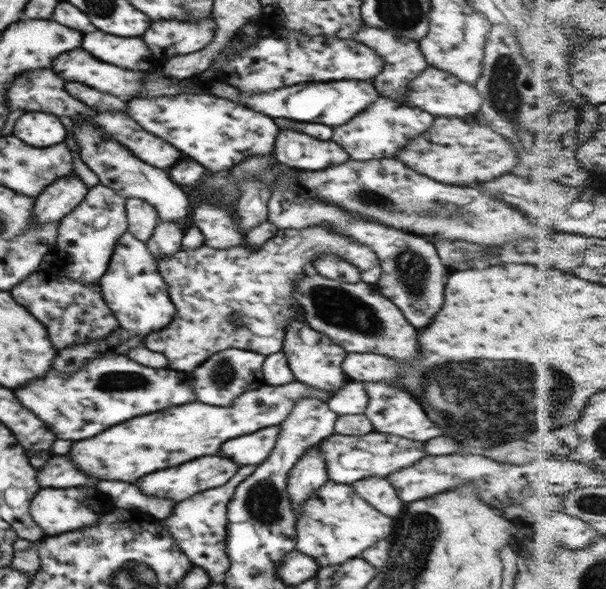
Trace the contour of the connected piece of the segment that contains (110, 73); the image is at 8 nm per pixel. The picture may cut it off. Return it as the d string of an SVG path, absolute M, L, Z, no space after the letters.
M82 48L60 54L60 58L52 62L52 70L60 74L60 78L64 78L66 82L82 82L96 90L114 94L124 102L136 94L136 90L140 88L140 78L144 78L144 72L110 66L92 58Z

